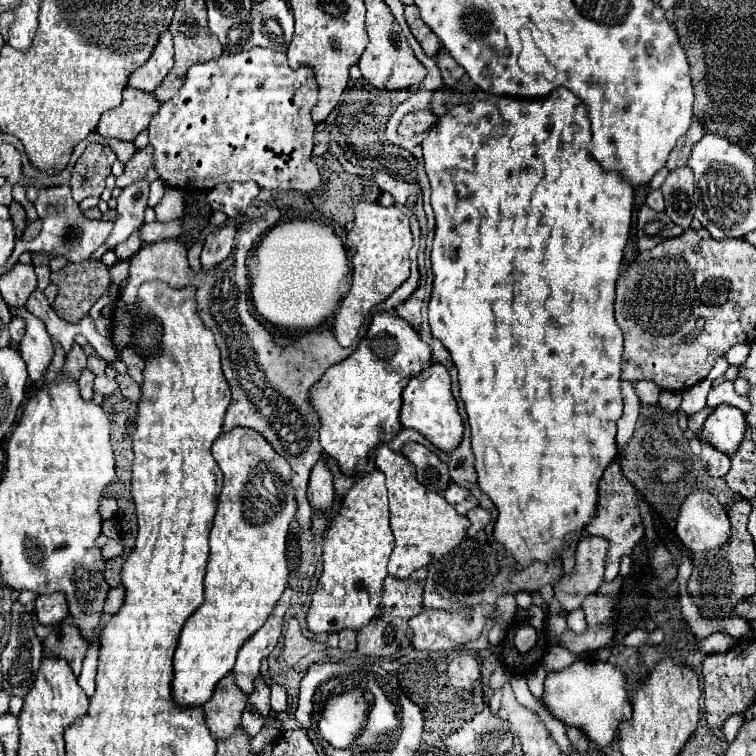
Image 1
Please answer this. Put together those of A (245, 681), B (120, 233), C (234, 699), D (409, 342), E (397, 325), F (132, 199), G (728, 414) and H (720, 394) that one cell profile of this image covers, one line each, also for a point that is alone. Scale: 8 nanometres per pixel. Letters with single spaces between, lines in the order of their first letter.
A
B F
C
D E
G
H

